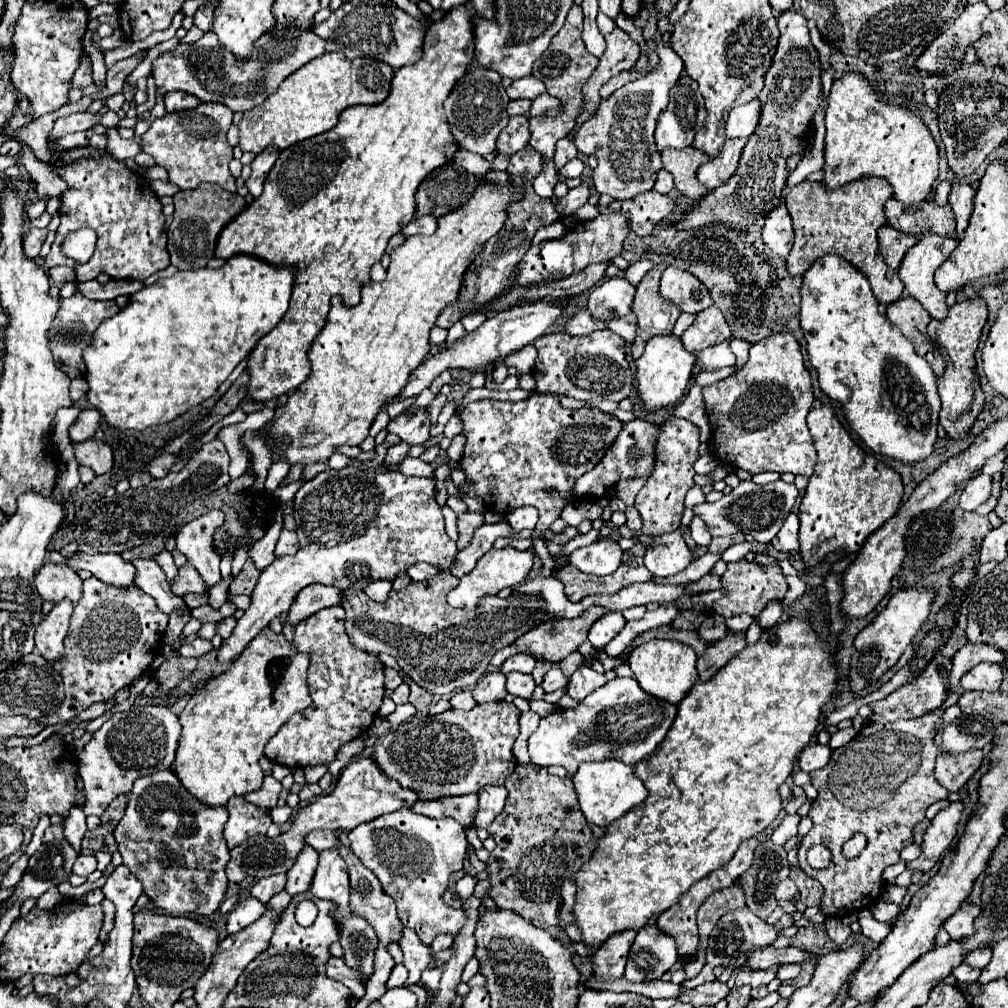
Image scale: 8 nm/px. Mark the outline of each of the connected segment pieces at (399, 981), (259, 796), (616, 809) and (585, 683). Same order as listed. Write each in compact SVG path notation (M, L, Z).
M397 964L393 968L393 972L391 972L391 976L389 976L389 980L387 980L385 986L387 986L387 990L401 988L401 986L405 986L405 980L407 980L407 970L405 970L403 964Z
M265 776L263 780L263 786L255 792L249 792L245 794L243 798L259 808L265 808L265 810L271 810L277 806L277 798L279 798L279 792L281 792L281 782L277 782L273 776Z
M603 760L603 762L583 762L573 776L573 784L577 790L579 806L585 818L591 824L607 828L613 820L621 818L629 808L637 806L641 800L647 798L645 784L635 776L633 768L623 764L621 760Z
M581 666L579 670L573 672L571 682L569 682L569 686L567 686L567 694L569 694L573 700L581 702L585 696L589 696L591 692L595 692L595 690L597 690L599 686L603 686L605 682L607 682L607 680L605 680L603 674L595 672L593 668Z

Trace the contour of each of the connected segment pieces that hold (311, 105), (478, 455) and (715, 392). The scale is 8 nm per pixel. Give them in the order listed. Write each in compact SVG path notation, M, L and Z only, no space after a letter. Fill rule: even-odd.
M325 52L323 56L315 58L313 62L307 62L301 70L295 70L279 86L279 90L275 94L271 94L261 106L243 112L243 120L237 124L237 128L239 128L239 146L243 148L243 152L247 150L247 152L253 152L253 154L263 152L267 146L277 146L279 150L285 150L295 142L301 142L301 140L307 140L315 134L327 132L337 124L339 114L345 108L355 106L355 104L383 102L383 98L387 98L387 94L389 94L391 78L393 78L393 68L385 62L379 62L379 60L373 60L373 58L349 60L341 52Z
M533 392L529 398L521 402L499 402L499 400L477 400L465 406L461 412L463 432L467 436L465 452L459 462L465 472L465 482L459 486L461 496L479 496L485 500L487 508L499 514L511 514L521 506L535 506L539 510L537 528L545 532L561 514L561 498L575 486L575 482L589 470L593 470L611 444L617 440L623 430L623 422L613 414L601 412L599 408L563 408L559 396L555 394L539 394ZM545 488L555 488L557 494L545 494Z
M773 334L749 350L745 366L711 386L703 386L707 418L713 426L711 454L751 476L761 472L791 472L811 476L817 450L807 430L807 412L813 406L813 388L803 364L801 348L791 334Z

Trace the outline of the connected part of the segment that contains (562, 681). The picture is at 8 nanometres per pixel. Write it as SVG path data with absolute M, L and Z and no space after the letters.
M553 666L547 674L545 674L545 680L543 680L543 690L545 692L553 692L557 688L565 688L569 682L569 678L563 674L563 670L559 666Z

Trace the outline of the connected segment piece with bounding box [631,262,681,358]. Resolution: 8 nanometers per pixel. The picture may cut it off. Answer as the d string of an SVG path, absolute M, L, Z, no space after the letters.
M665 262L655 264L645 278L637 284L637 294L633 302L633 312L639 320L639 334L633 342L633 358L639 358L645 350L649 338L657 334L671 334L673 326L681 314L677 304L665 300L659 292L659 278L665 270Z

